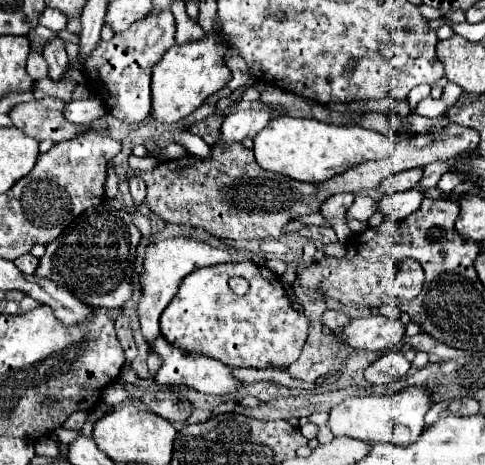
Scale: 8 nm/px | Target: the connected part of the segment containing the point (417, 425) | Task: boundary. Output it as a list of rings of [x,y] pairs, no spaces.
[[[409,386],[391,396],[365,396],[347,398],[329,412],[329,428],[335,436],[349,436],[363,442],[393,442],[409,444],[415,442],[425,428],[425,414],[433,406],[433,392],[429,388]]]

